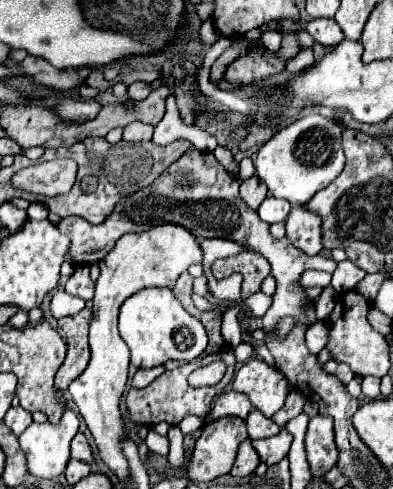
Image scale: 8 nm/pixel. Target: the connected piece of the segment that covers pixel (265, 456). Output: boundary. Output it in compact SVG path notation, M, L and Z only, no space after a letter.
M282 429L278 435L274 435L274 437L270 437L270 439L252 441L252 447L258 451L260 459L262 459L266 465L274 465L274 463L282 461L282 459L288 455L290 443L292 443L292 435Z

